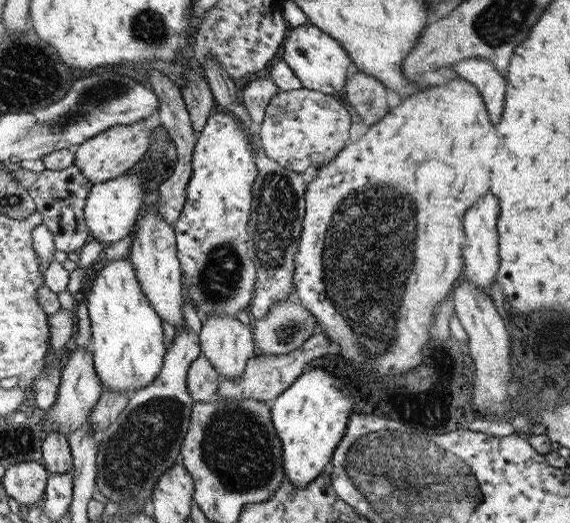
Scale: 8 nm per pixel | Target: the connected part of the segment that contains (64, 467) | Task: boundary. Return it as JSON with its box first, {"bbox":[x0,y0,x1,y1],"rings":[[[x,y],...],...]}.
{"bbox":[42,431,73,475],"rings":[[[51,431],[42,443],[42,461],[51,475],[64,475],[73,470],[73,453],[67,435]]]}

